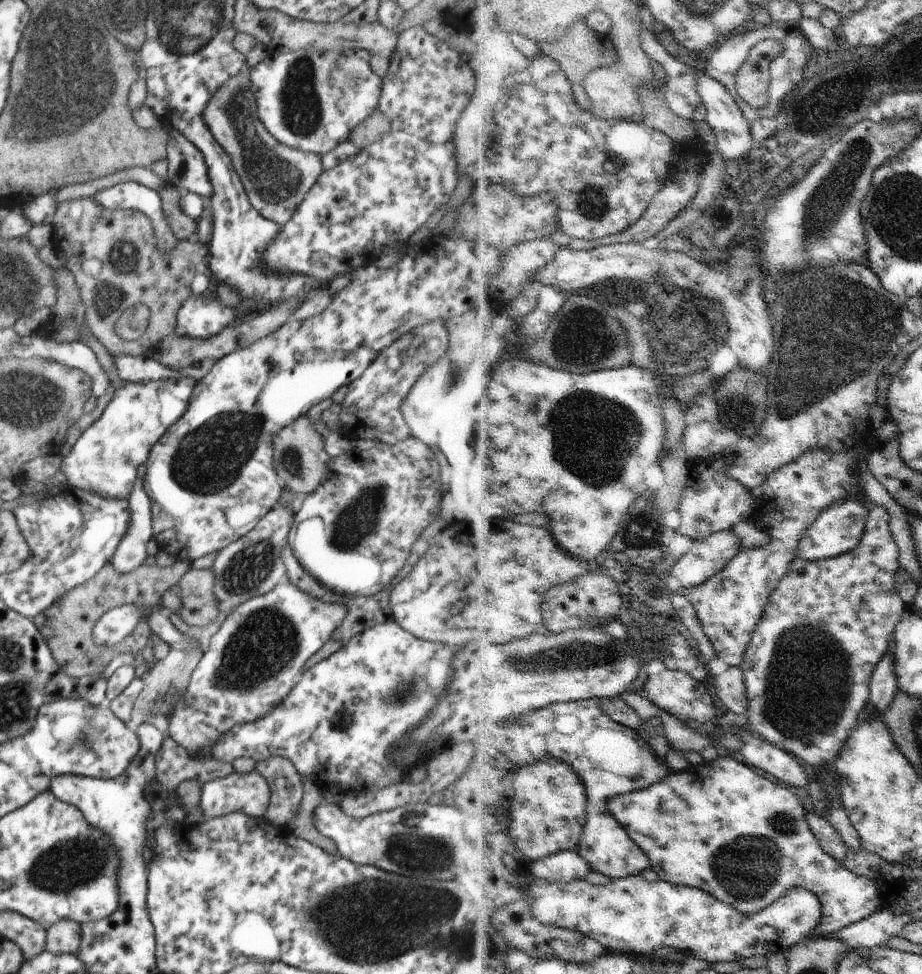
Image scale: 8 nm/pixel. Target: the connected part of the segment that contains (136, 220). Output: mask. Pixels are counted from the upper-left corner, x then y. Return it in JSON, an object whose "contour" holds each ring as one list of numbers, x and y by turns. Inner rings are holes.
{"contour":[[91,196,59,204,54,211,51,226,53,228,52,246,66,254,69,274,73,277,81,294,84,326,94,338,100,340,102,346,110,350,110,354,118,355,124,352,149,356,152,348,159,345,167,334,175,332,177,312,184,301,193,295,191,282,197,275,194,266,196,262,194,252,204,254,206,252,204,243,200,243,196,238,180,240,174,250,164,252,158,248,152,221,143,212,127,207,105,209,98,205],[140,302,148,306,150,310,149,326,135,341,122,339,114,332,114,324,120,320,124,310,128,310,129,306,140,306]]}

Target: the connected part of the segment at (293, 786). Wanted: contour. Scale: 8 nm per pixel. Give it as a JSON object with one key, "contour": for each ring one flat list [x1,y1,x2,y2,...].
{"contour":[[271,756,258,761,256,768,268,783,271,797,263,817,272,825,288,826,302,802,302,780,291,760]]}

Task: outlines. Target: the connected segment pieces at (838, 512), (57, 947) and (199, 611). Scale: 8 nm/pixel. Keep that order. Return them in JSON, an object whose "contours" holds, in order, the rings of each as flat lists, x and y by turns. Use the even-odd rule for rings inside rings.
{"contours":[[[856,498,832,505,805,534,800,543,799,558,805,561,819,561,856,550,865,537,868,508,869,504,865,499]],[[62,919,51,924,46,931,46,951,54,954,77,954,81,943,81,928,77,922]],[[190,568,183,578,178,579,177,585,183,604,178,615,186,624,206,626,218,620,219,602,213,593,215,572,212,568]]]}

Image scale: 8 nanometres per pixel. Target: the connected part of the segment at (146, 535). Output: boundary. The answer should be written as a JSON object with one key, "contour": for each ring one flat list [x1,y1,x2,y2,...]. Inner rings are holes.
{"contour":[[145,464,138,466,136,480,127,498,131,523,111,558,110,564,119,573,131,573,144,564,147,557,146,544,153,538,151,502,143,485,146,471]]}

